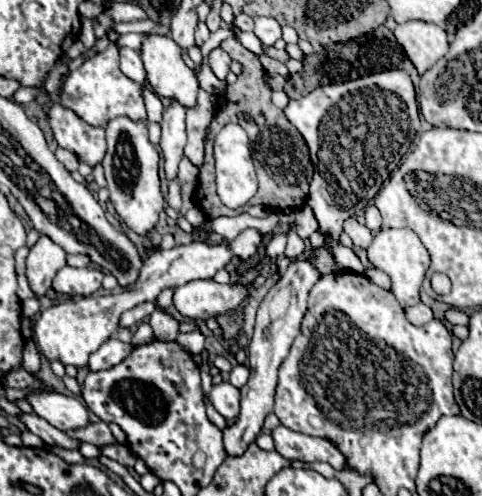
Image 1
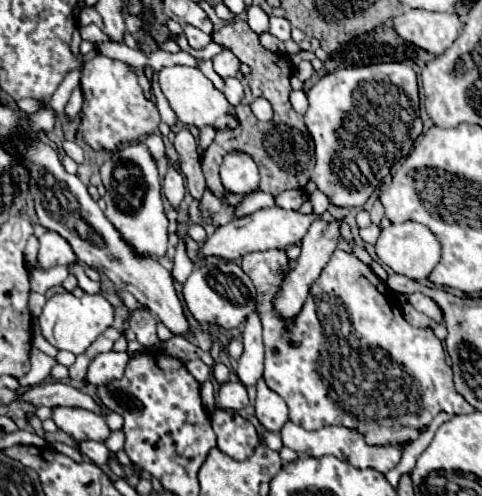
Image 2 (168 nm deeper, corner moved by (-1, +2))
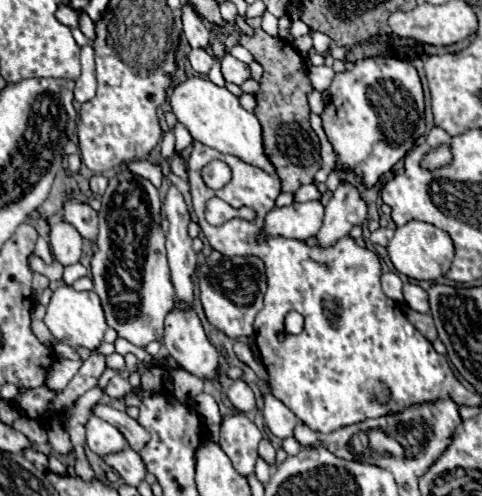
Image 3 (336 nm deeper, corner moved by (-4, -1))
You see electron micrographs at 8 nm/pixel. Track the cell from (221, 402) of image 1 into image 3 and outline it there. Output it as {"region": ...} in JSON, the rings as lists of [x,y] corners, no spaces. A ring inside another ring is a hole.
{"region":[[[234,380],[234,384],[228,390],[228,400],[234,404],[238,412],[250,412],[256,406],[254,392],[244,380]]]}

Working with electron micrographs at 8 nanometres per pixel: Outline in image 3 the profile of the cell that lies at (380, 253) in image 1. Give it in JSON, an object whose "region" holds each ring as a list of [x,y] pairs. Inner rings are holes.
{"region":[[[412,220],[400,228],[396,228],[392,240],[388,242],[388,256],[394,264],[394,268],[412,278],[412,280],[438,280],[442,278],[454,258],[454,246],[452,240],[446,232],[442,232],[440,228],[428,224],[428,222],[418,222]]]}

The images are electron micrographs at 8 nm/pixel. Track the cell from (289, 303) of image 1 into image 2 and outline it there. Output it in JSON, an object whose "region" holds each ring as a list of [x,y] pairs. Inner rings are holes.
{"region":[[[315,221],[309,231],[305,233],[303,241],[301,241],[301,255],[299,259],[295,261],[291,273],[287,275],[285,283],[281,285],[281,291],[279,295],[275,295],[273,303],[275,303],[275,309],[279,311],[279,315],[283,319],[293,319],[299,311],[301,311],[301,305],[305,303],[305,297],[309,293],[309,285],[313,285],[313,281],[321,275],[323,267],[327,265],[331,253],[337,249],[337,241],[339,241],[339,235],[341,235],[341,221],[331,221],[331,223],[325,223],[325,221]]]}

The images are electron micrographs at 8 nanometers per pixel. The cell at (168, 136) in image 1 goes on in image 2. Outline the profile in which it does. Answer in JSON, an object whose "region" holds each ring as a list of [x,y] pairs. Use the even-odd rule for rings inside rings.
{"region":[[[177,167],[167,169],[167,175],[163,179],[163,195],[167,197],[169,205],[175,211],[179,211],[179,205],[185,195],[185,181],[183,181],[183,175],[177,171]]]}

